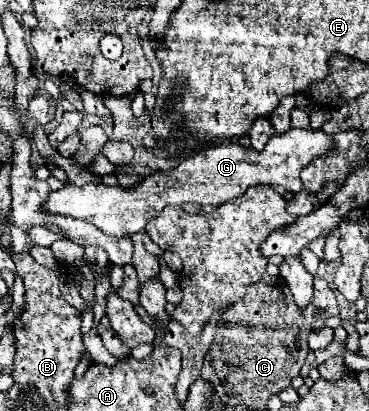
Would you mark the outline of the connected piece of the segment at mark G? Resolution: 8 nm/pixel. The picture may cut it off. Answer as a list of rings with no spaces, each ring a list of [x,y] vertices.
[[[290,128],[290,132],[274,134],[262,152],[254,148],[244,148],[238,142],[220,142],[216,146],[204,148],[180,162],[172,170],[154,172],[144,176],[138,184],[122,188],[108,186],[102,182],[90,182],[84,186],[62,186],[50,194],[46,200],[46,212],[58,212],[86,220],[106,232],[108,236],[132,236],[144,230],[146,222],[158,216],[164,206],[182,206],[188,202],[194,204],[212,204],[220,206],[226,200],[242,196],[250,186],[272,184],[284,186],[288,192],[300,192],[300,172],[312,160],[326,156],[336,150],[336,142],[324,130],[314,128]]]

